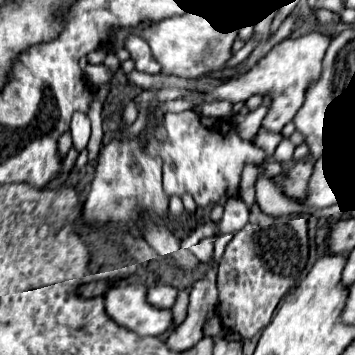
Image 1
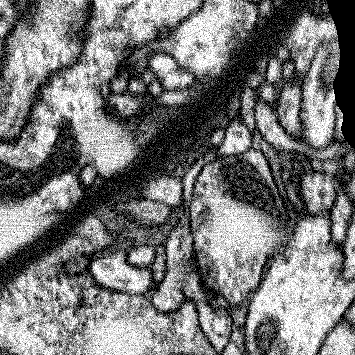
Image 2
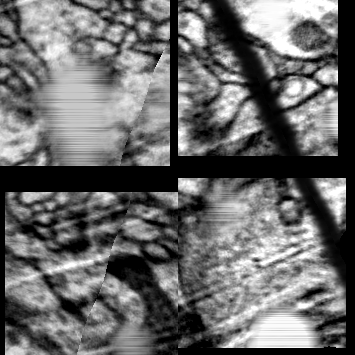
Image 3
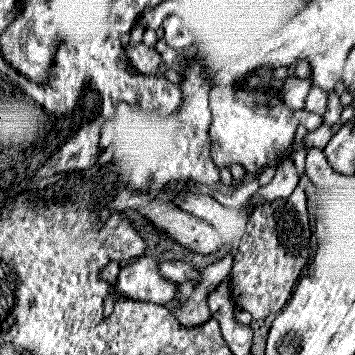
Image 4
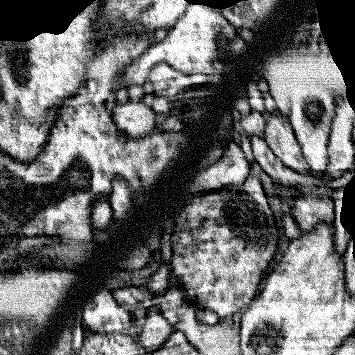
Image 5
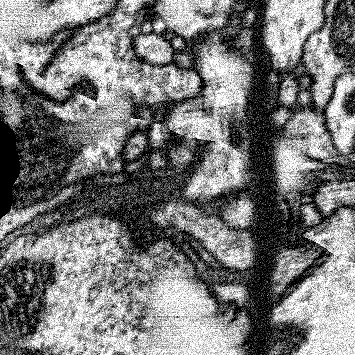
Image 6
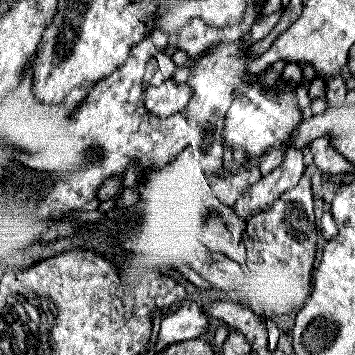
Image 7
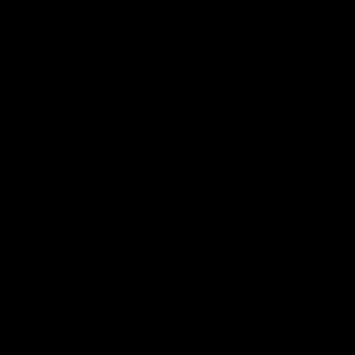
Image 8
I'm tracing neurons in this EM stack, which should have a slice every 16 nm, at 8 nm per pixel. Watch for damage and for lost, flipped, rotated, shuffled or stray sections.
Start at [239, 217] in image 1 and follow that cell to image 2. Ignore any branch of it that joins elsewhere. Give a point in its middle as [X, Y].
[238, 138]

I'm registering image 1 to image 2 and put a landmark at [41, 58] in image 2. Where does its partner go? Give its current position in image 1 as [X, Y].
[22, 35]

